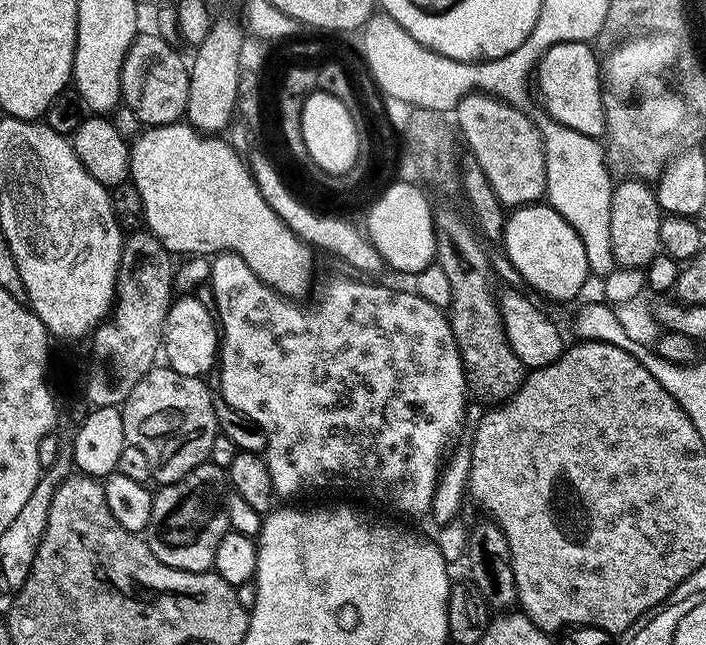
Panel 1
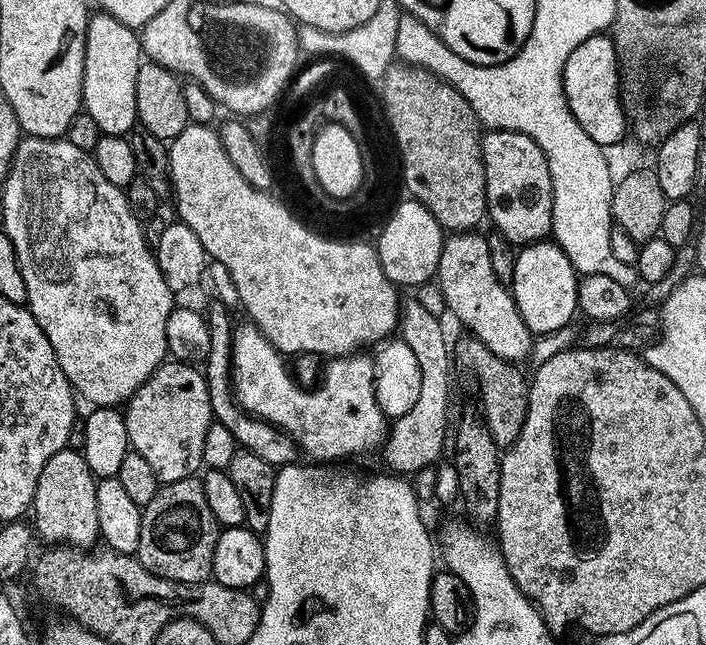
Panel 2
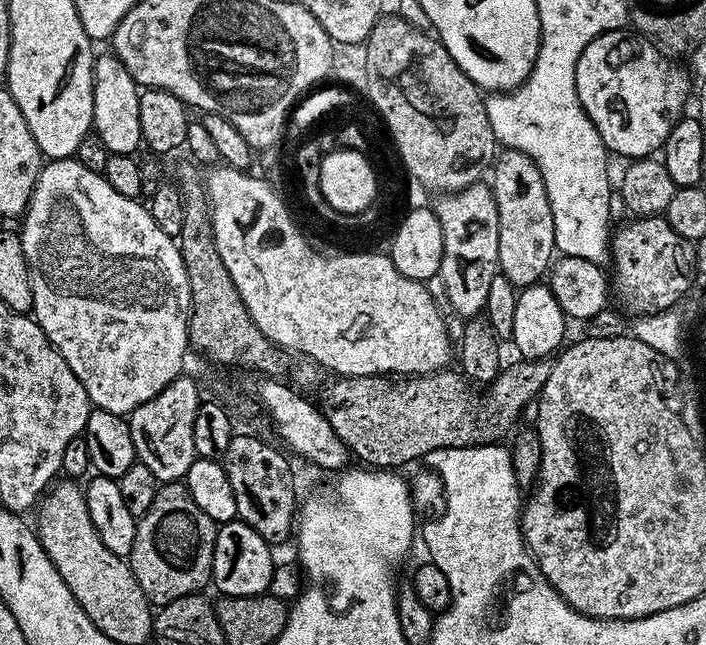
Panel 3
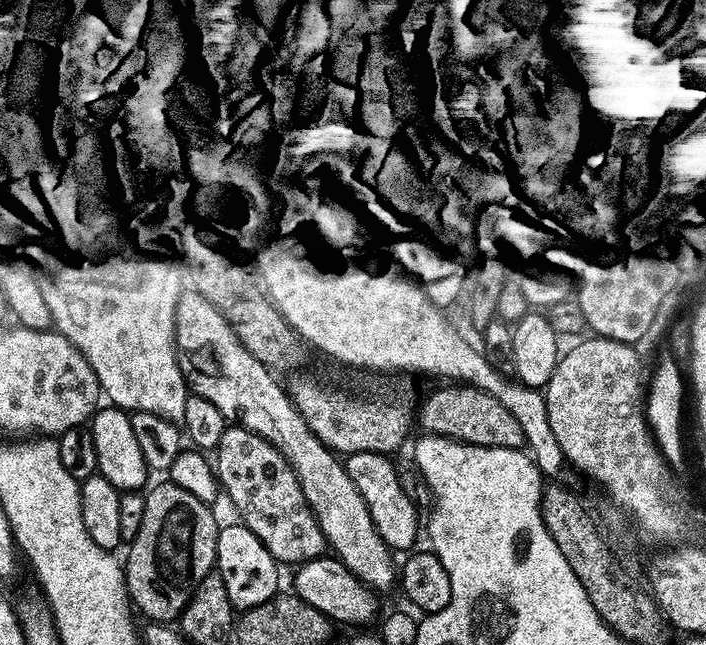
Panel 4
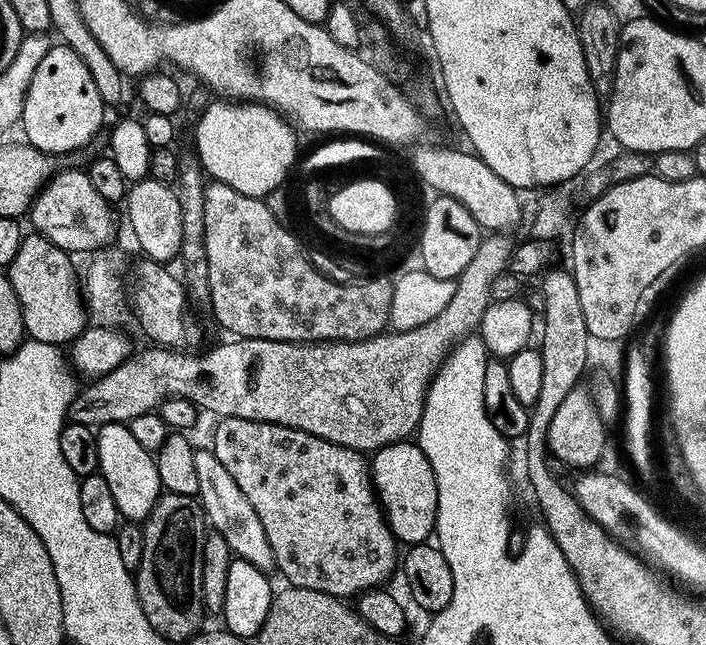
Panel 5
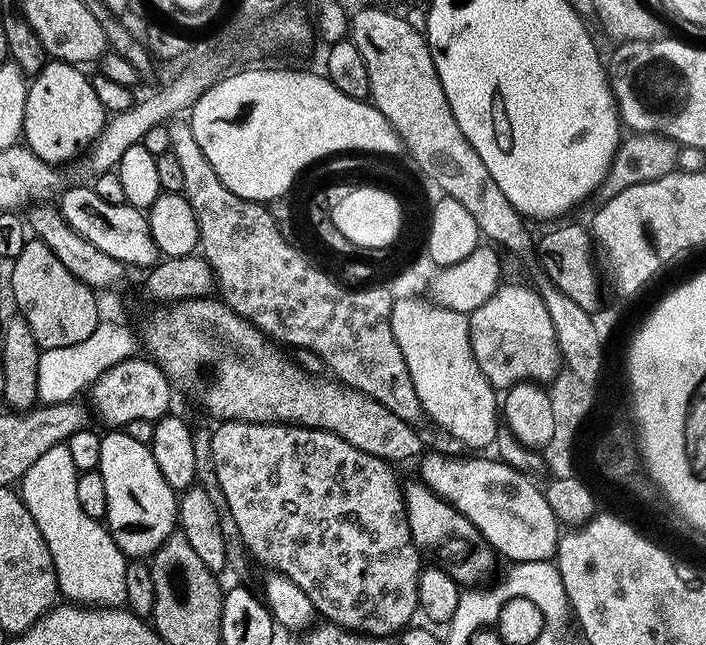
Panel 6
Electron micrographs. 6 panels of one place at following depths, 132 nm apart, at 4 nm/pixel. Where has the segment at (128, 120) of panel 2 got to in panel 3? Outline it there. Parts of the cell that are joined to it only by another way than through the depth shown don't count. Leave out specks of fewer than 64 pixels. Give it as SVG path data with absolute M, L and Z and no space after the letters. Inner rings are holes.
M114 54L97 55L92 65L94 78L94 118L92 127L106 142L106 150L113 156L130 156L141 147L142 125L138 123L138 102L141 89L135 78L122 66L122 62Z

